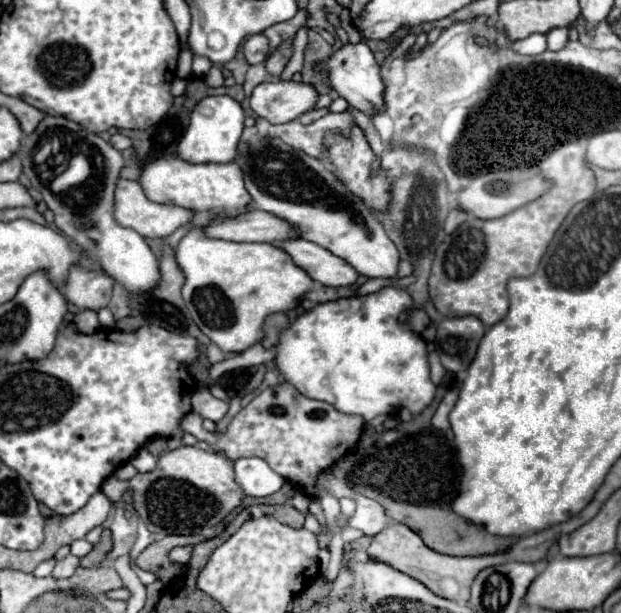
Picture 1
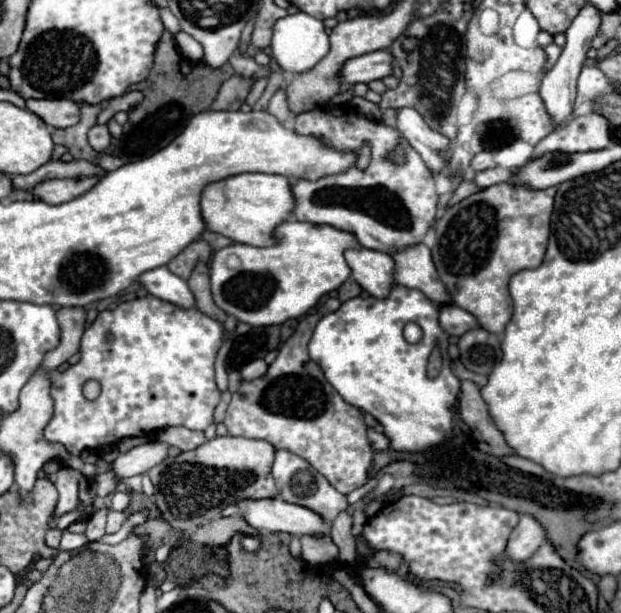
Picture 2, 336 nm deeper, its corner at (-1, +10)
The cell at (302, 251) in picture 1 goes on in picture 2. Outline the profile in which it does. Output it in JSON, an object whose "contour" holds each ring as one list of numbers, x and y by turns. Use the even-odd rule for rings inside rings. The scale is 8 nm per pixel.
{"contour":[[347,249,345,261,351,267,351,277,373,297,387,297,393,287,393,259,387,253,373,249]]}

